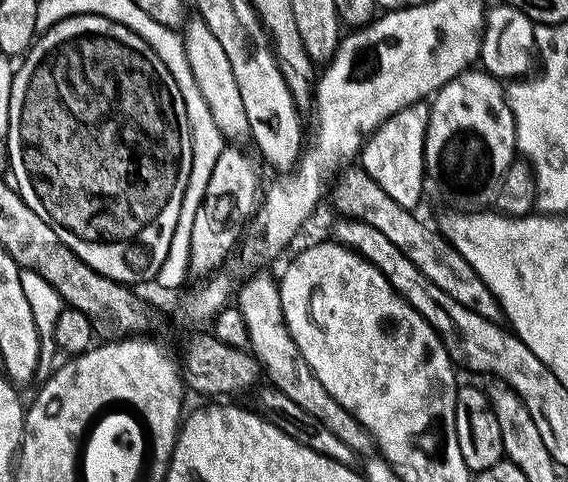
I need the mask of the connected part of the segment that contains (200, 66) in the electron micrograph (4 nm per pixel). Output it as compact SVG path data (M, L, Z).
M191 16L184 26L184 44L197 86L200 87L200 93L204 95L204 101L208 103L208 109L212 111L212 117L216 119L216 127L220 127L222 136L230 143L238 143L241 137L249 138L250 124L244 111L244 99L240 99L240 87L236 87L232 63L228 63L228 55L224 55L220 39L212 35L212 27L208 27L208 23L201 17Z

